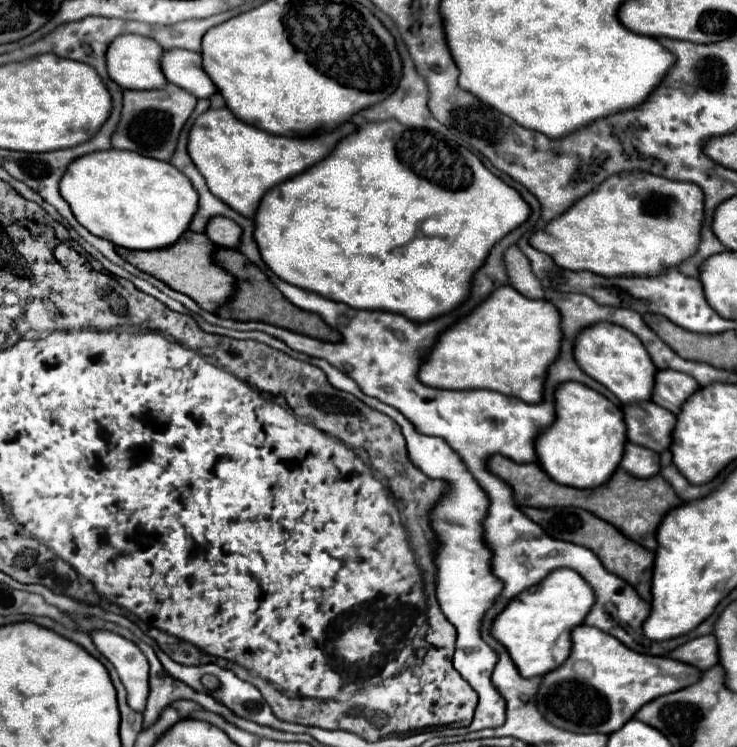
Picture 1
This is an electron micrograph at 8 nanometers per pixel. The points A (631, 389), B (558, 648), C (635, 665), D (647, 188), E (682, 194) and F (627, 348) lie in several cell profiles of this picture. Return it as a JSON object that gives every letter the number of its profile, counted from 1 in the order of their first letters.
{"A":1,"B":2,"C":3,"D":4,"E":4,"F":1}

